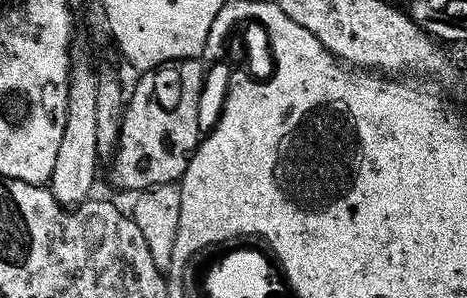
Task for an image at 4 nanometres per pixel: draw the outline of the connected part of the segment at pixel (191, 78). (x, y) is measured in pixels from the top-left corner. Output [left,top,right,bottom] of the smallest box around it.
[110,58,206,193]

